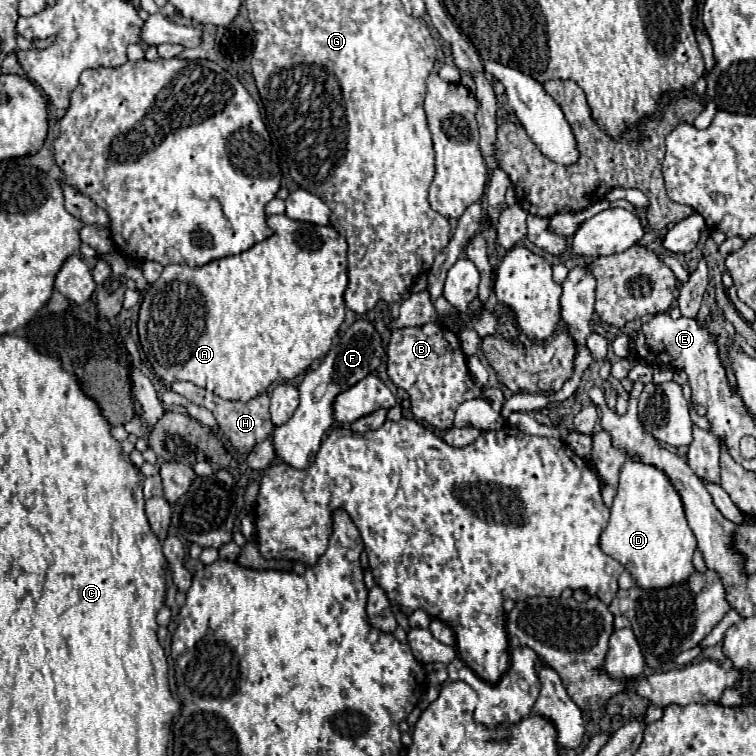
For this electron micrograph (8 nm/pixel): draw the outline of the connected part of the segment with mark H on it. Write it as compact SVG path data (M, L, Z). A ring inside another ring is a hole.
M176 381L170 385L170 389L182 397L186 397L188 401L192 401L194 405L200 405L200 407L206 407L214 413L222 433L228 437L228 441L234 445L236 451L240 453L250 453L252 447L260 441L264 441L268 437L268 395L262 393L254 399L250 399L248 403L240 403L240 401L226 401L226 399L220 399L218 395L202 389L202 387L196 387L192 383L184 383L184 381Z

